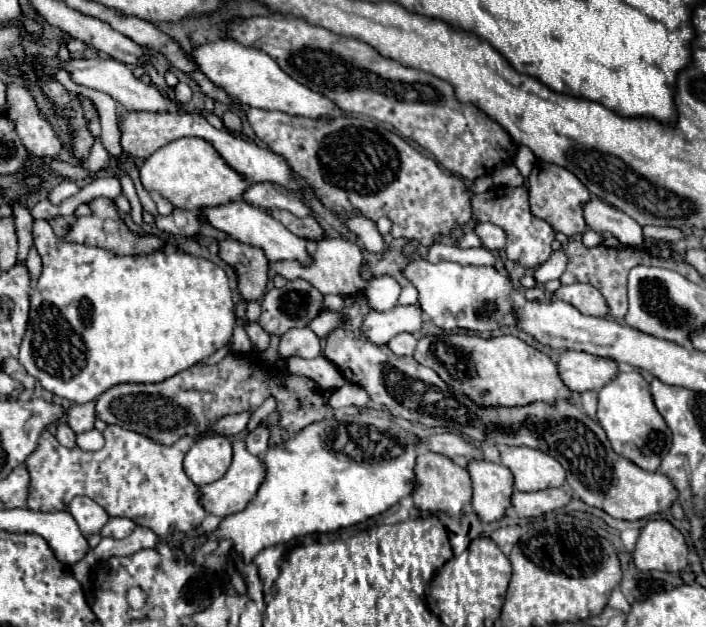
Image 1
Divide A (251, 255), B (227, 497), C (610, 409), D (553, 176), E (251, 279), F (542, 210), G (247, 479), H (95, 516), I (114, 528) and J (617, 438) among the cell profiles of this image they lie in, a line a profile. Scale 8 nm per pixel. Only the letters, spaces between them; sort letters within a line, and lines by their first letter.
A E
B G
C J
D F
H
I

